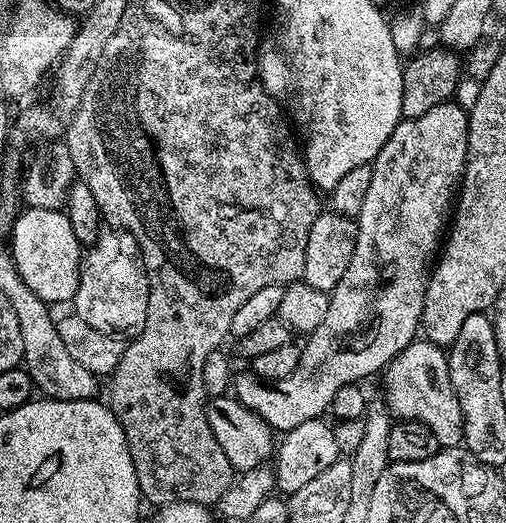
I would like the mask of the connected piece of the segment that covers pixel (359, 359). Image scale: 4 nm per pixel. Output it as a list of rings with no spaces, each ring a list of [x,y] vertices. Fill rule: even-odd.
[[[451,101],[436,105],[436,109],[428,109],[428,113],[415,119],[403,119],[396,125],[392,137],[388,137],[384,149],[380,149],[372,164],[372,185],[368,185],[364,209],[360,209],[356,220],[358,236],[352,261],[348,261],[348,270],[344,277],[340,277],[340,285],[329,292],[330,304],[324,322],[305,336],[306,343],[301,344],[300,365],[296,365],[292,377],[284,377],[275,383],[267,383],[253,373],[233,380],[233,398],[259,415],[275,432],[285,433],[296,429],[296,425],[304,425],[304,421],[322,419],[329,412],[332,397],[336,397],[337,391],[344,389],[344,385],[361,384],[362,379],[369,375],[385,372],[386,366],[409,343],[415,342],[420,331],[432,264],[439,254],[440,240],[452,204],[466,174],[466,157],[470,154],[469,124],[467,108],[461,107],[458,101]]]

